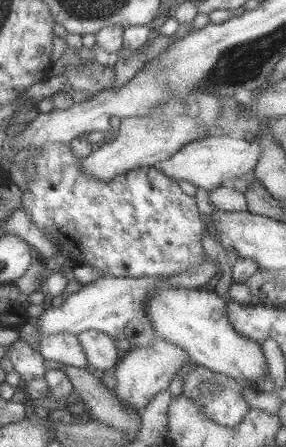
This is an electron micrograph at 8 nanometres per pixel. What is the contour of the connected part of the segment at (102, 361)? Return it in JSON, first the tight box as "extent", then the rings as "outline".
{"extent":[79,330,117,371],"outline":[[[97,330],[81,332],[79,339],[87,353],[87,363],[96,371],[113,367],[117,360],[116,340]]]}

